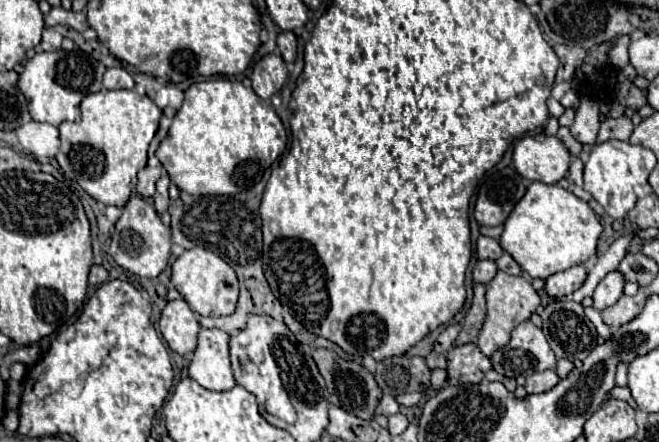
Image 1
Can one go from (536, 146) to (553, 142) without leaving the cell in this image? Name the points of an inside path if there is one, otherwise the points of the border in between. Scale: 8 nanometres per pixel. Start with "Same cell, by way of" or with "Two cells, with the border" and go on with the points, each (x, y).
Same cell, by way of (537, 147)

